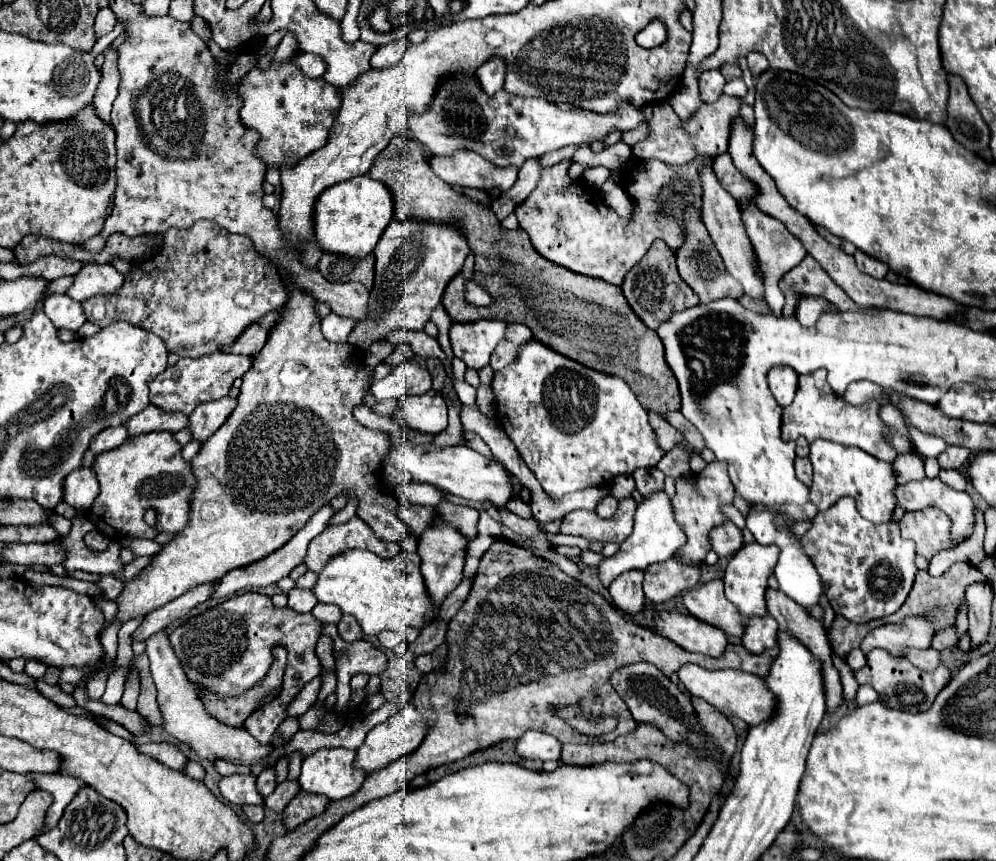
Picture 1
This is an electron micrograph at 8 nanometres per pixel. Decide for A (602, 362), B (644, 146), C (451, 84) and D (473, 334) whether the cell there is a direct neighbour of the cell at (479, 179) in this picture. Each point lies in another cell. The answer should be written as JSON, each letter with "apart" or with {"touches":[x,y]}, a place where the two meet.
{"A":{"touches":[435,173]},"B":"apart","C":{"touches":[478,155]},"D":"apart"}

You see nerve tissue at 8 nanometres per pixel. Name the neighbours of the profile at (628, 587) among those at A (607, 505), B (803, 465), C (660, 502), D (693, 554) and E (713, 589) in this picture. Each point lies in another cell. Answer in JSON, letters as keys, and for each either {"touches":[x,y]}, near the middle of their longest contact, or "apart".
{"A":"apart","B":"apart","C":{"touches":[623,573]},"D":"apart","E":"apart"}

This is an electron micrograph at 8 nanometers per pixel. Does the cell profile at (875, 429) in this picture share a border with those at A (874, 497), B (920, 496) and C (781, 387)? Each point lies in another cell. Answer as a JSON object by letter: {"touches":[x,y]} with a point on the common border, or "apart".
{"A":{"touches":[853,446]},"B":"apart","C":{"touches":[795,393]}}

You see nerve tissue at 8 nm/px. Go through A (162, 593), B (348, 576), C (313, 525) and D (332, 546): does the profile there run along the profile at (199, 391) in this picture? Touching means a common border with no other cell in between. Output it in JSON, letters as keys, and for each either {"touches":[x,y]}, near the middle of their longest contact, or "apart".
{"A":{"touches":[250,368]},"B":"apart","C":"apart","D":"apart"}

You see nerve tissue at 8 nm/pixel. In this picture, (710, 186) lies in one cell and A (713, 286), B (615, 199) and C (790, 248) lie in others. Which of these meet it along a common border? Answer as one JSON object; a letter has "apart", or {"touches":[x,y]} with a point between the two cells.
{"A":{"touches":[730,274]},"B":"apart","C":{"touches":[745,229]}}

